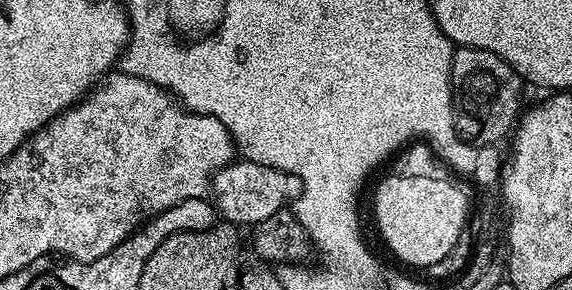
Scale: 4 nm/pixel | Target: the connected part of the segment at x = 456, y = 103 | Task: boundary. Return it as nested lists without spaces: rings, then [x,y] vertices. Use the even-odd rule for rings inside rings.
[[[455,47],[452,58],[452,70],[450,71],[450,105],[454,108],[454,129],[467,144],[483,146],[482,144],[494,144],[502,135],[509,133],[515,127],[520,116],[518,103],[522,100],[522,88],[524,81],[508,62],[501,60],[496,54],[492,54],[483,48]]]

